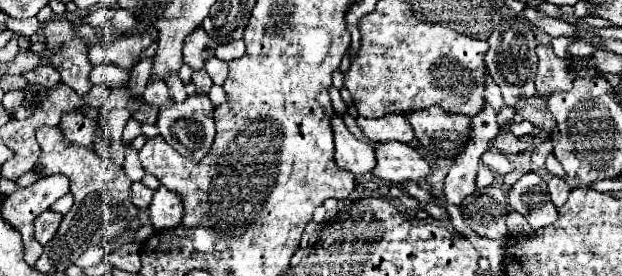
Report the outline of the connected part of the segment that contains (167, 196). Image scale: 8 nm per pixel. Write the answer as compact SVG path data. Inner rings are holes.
M158 188L150 204L150 220L156 230L176 228L184 218L184 202L176 192Z

